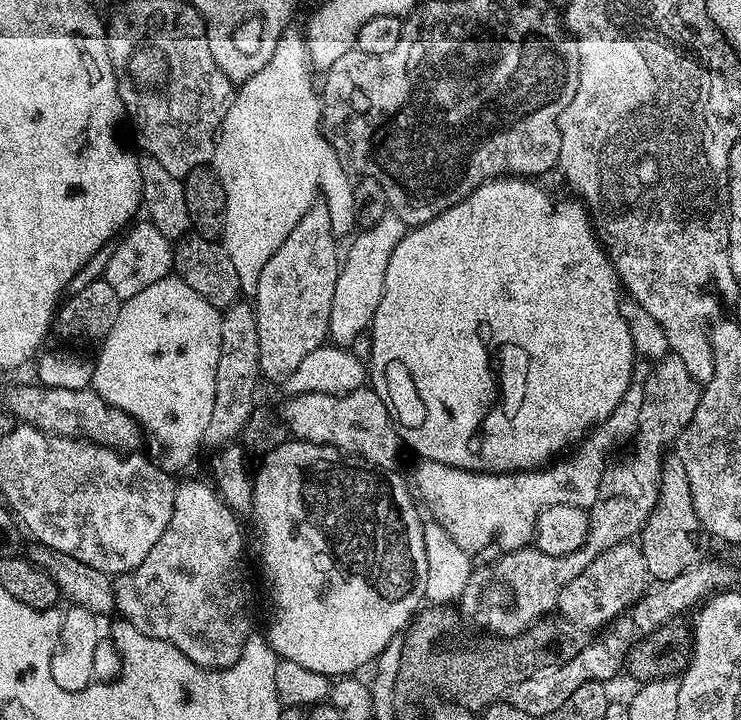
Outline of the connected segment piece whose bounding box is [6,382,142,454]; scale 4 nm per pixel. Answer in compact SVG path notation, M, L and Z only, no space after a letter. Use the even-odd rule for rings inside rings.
M39 383L24 384L21 388L12 388L8 392L7 411L17 421L34 426L38 430L48 433L50 436L74 436L83 437L85 440L92 440L95 444L101 444L107 448L115 448L117 453L128 454L139 449L142 444L142 429L131 416L126 415L122 410L110 406L91 387L75 392L74 390L54 390L45 388Z

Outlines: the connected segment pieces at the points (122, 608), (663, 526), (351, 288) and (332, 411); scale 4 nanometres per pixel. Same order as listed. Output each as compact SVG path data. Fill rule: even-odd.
M181 479L177 483L174 494L174 510L170 514L170 522L166 526L166 530L162 530L162 538L158 538L158 542L154 542L154 550L150 550L150 554L146 554L146 558L142 558L142 566L129 572L119 573L114 580L115 611L121 612L128 619L129 626L137 628L141 637L149 636L170 642L170 646L182 650L182 654L186 654L186 658L190 658L190 662L194 662L199 668L228 668L234 662L238 662L244 644L250 635L250 629L248 629L248 596L244 593L244 572L240 569L240 559L244 556L244 536L240 533L240 524L236 520L239 520L237 515L224 503L219 492L211 483L203 484L200 480L183 481Z
M675 450L664 457L660 497L638 537L642 558L646 558L646 570L653 581L663 582L686 574L690 566L700 564L709 555L710 537L694 510L694 498L690 498L690 478L686 478L686 465Z
M395 214L384 215L377 224L363 229L360 237L348 248L348 253L343 253L338 282L334 282L334 300L330 302L330 316L328 334L331 343L336 346L352 346L360 335L369 331L374 314L378 310L378 302L382 302L382 294L386 286L386 266L390 266L390 256L394 248L404 237L406 225Z
M365 386L353 392L345 392L342 396L322 394L321 392L307 392L301 396L288 396L285 399L284 409L279 409L278 416L284 427L295 439L305 440L311 444L325 444L331 448L337 448L339 452L349 456L360 457L365 464L392 470L397 467L396 463L400 460L402 441L399 434L396 433L396 425L392 422L392 415L388 413L385 397L375 387L372 388Z

